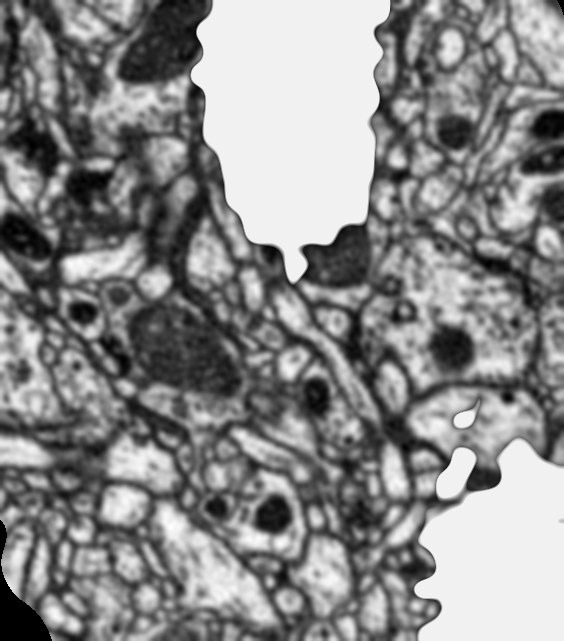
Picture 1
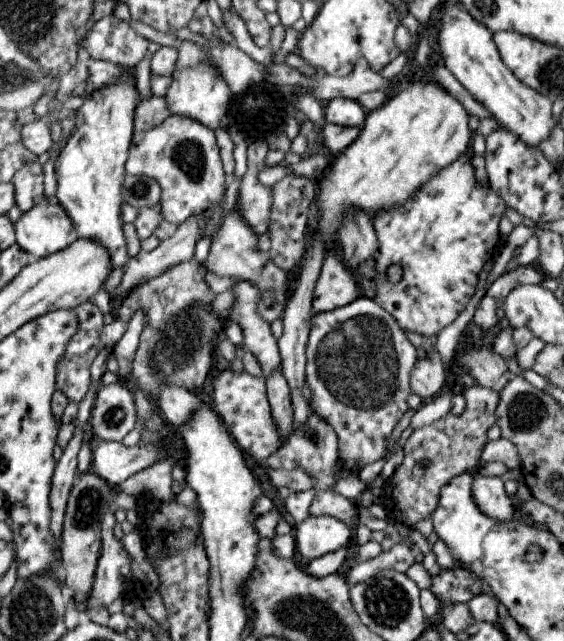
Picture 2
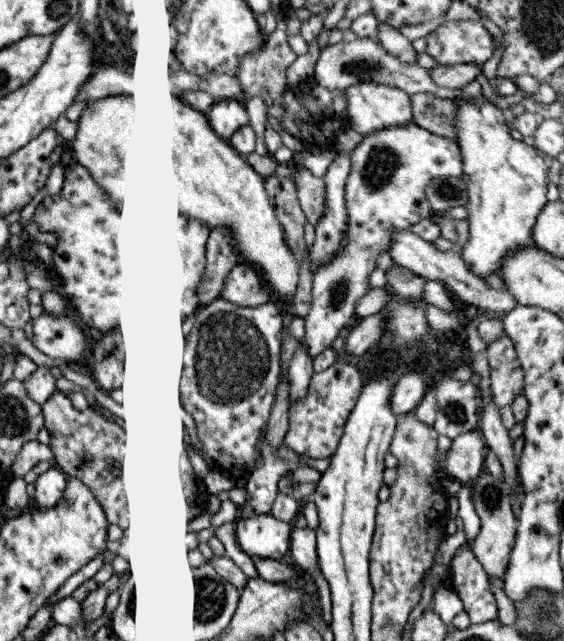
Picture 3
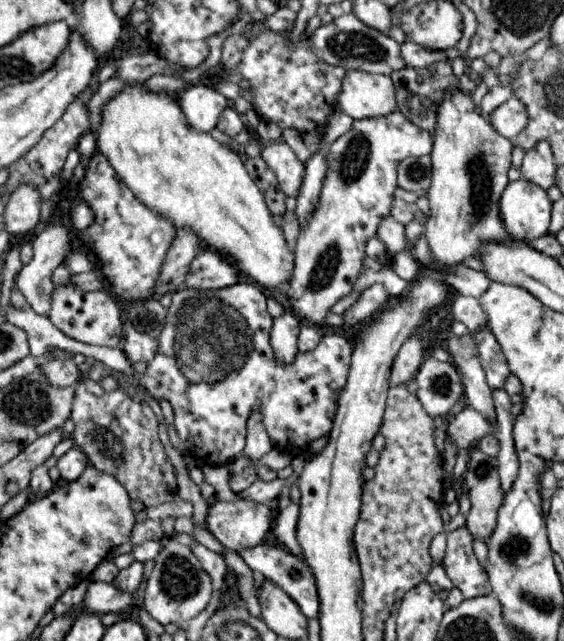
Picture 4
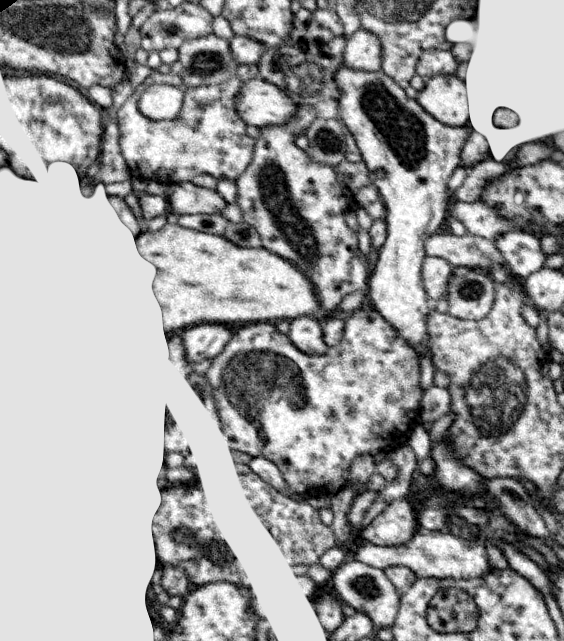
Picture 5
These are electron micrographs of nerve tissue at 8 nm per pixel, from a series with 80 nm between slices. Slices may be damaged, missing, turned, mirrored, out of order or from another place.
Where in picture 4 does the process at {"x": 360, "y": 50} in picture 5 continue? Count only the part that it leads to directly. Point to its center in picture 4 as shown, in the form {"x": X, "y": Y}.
{"x": 510, "y": 119}

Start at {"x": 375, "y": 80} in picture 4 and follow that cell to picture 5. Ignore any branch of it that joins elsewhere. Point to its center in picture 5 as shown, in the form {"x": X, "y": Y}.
{"x": 259, "y": 104}

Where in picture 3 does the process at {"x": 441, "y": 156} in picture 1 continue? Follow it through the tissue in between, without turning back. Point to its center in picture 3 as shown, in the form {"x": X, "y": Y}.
{"x": 100, "y": 454}

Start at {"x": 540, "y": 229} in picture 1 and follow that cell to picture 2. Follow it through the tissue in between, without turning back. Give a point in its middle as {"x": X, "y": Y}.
{"x": 553, "y": 259}

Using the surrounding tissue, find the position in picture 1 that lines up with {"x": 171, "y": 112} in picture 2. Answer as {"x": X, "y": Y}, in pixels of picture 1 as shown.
{"x": 281, "y": 556}

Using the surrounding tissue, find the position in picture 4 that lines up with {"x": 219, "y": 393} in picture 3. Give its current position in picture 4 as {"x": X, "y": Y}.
{"x": 195, "y": 376}

